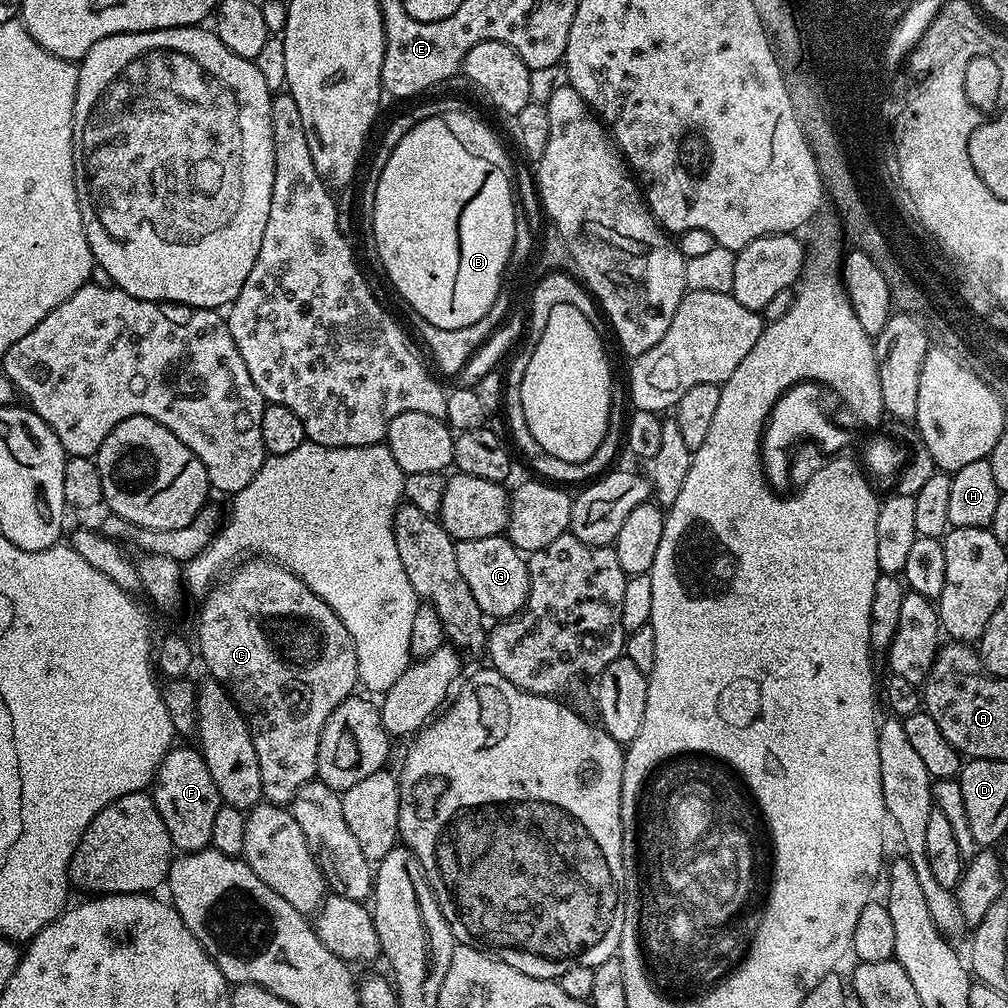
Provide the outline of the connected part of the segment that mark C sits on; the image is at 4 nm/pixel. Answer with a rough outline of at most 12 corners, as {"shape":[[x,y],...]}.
{"shape":[[267,558],[203,597],[207,675],[248,722],[263,797],[317,777],[357,691],[342,618]]}

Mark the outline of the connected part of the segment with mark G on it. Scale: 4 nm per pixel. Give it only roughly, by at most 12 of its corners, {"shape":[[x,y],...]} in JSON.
{"shape":[[507,535],[455,543],[485,617],[526,607],[528,561]]}

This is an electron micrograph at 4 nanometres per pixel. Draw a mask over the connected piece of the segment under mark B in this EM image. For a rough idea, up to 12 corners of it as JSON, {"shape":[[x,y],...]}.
{"shape":[[417,119],[372,196],[372,240],[412,312],[478,322],[518,200]]}

